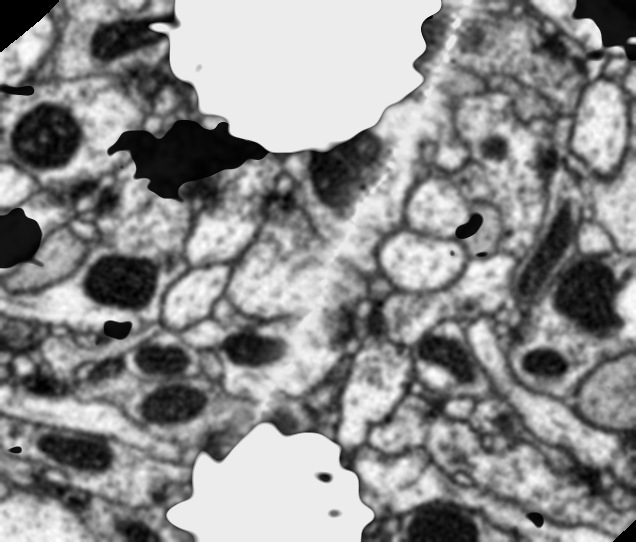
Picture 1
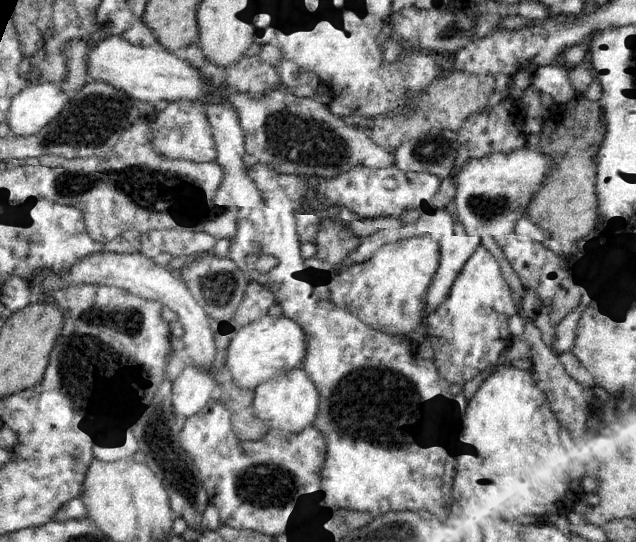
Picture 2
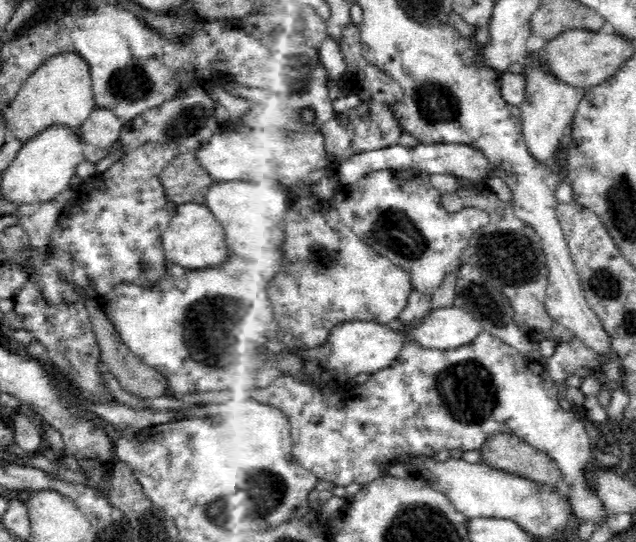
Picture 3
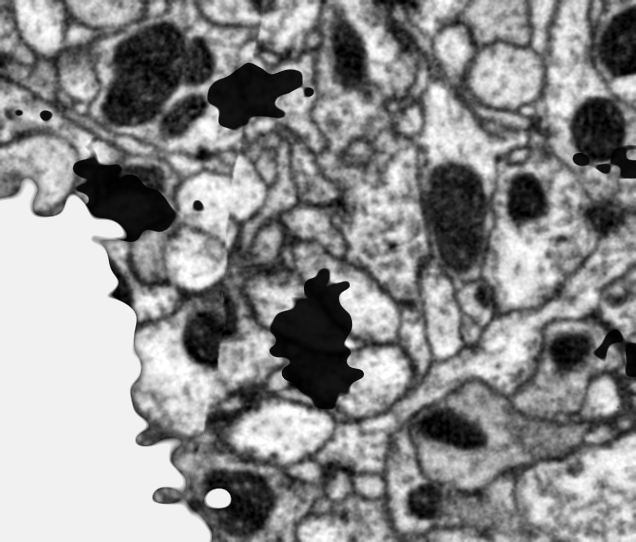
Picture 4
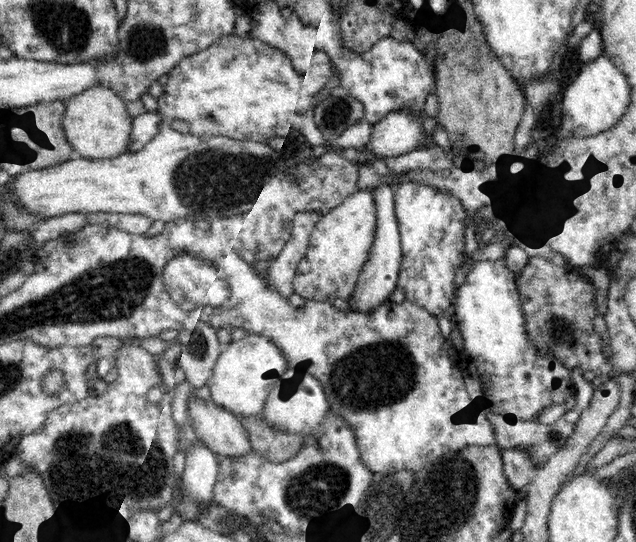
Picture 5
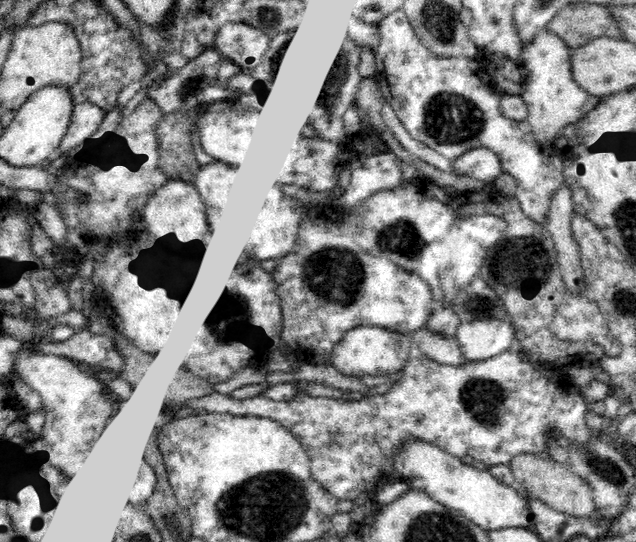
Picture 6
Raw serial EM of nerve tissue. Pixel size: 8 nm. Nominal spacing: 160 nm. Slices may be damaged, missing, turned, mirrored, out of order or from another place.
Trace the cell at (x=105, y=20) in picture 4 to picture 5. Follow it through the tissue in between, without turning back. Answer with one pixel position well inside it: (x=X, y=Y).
(x=30, y=528)

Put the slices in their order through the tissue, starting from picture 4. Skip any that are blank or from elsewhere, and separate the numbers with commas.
4, 5, 2, 1, 3, 6

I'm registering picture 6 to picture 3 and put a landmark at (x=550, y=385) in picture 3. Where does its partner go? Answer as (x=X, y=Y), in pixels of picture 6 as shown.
(x=569, y=402)

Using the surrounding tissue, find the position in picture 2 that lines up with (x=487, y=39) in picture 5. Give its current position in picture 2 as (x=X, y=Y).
(x=596, y=151)

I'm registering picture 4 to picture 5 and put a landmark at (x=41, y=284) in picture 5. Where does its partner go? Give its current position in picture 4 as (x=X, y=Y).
(x=366, y=0)

